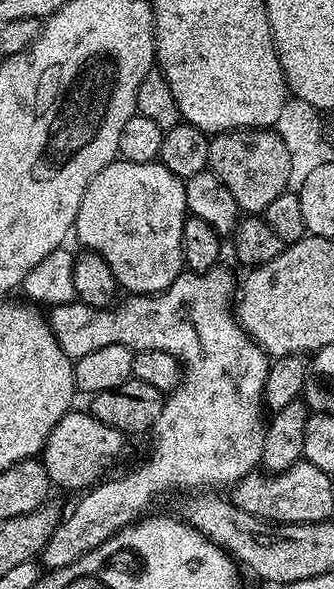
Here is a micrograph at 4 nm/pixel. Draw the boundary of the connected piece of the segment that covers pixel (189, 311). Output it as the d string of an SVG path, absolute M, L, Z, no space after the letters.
M213 268L207 274L181 273L179 278L169 284L168 289L161 290L159 294L128 296L124 303L121 301L106 310L78 301L51 307L47 315L48 326L67 358L75 360L90 356L90 352L98 352L98 348L106 348L110 344L126 346L133 352L162 350L170 352L180 361L182 381L165 397L162 416L154 420L150 431L152 451L149 452L148 459L137 470L132 470L121 478L109 477L79 495L80 503L73 508L72 515L61 524L59 521L48 538L48 543L44 545L40 553L43 567L60 569L76 562L118 531L127 529L133 522L145 517L144 509L167 490L203 491L205 488L216 488L212 486L224 486L227 482L235 484L260 466L264 436L261 433L262 418L260 422L259 412L270 359L236 321L230 309L234 298L234 282L232 286L231 276L220 269Z

